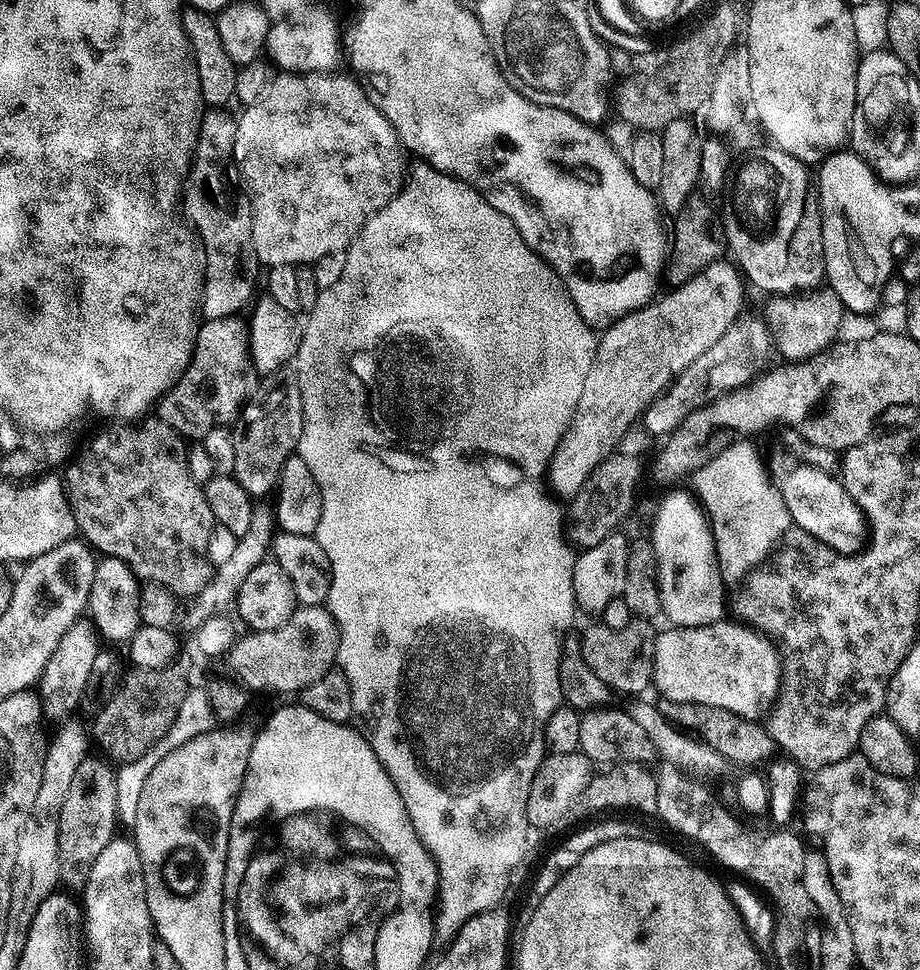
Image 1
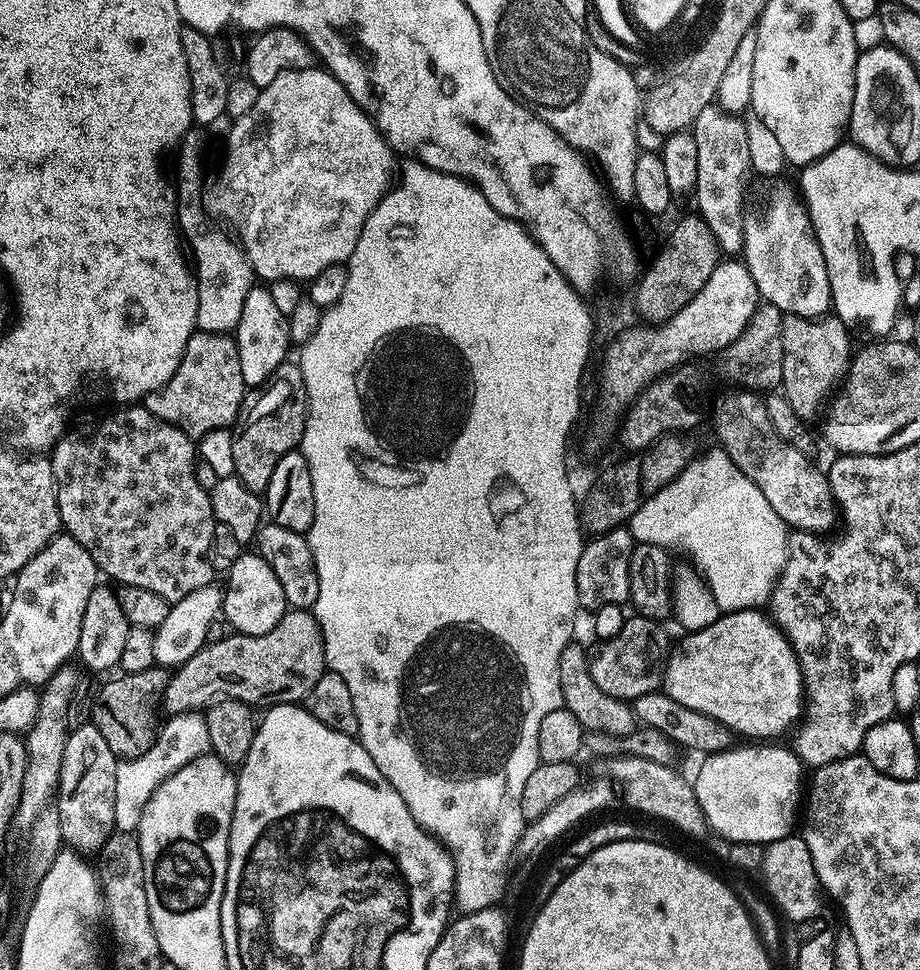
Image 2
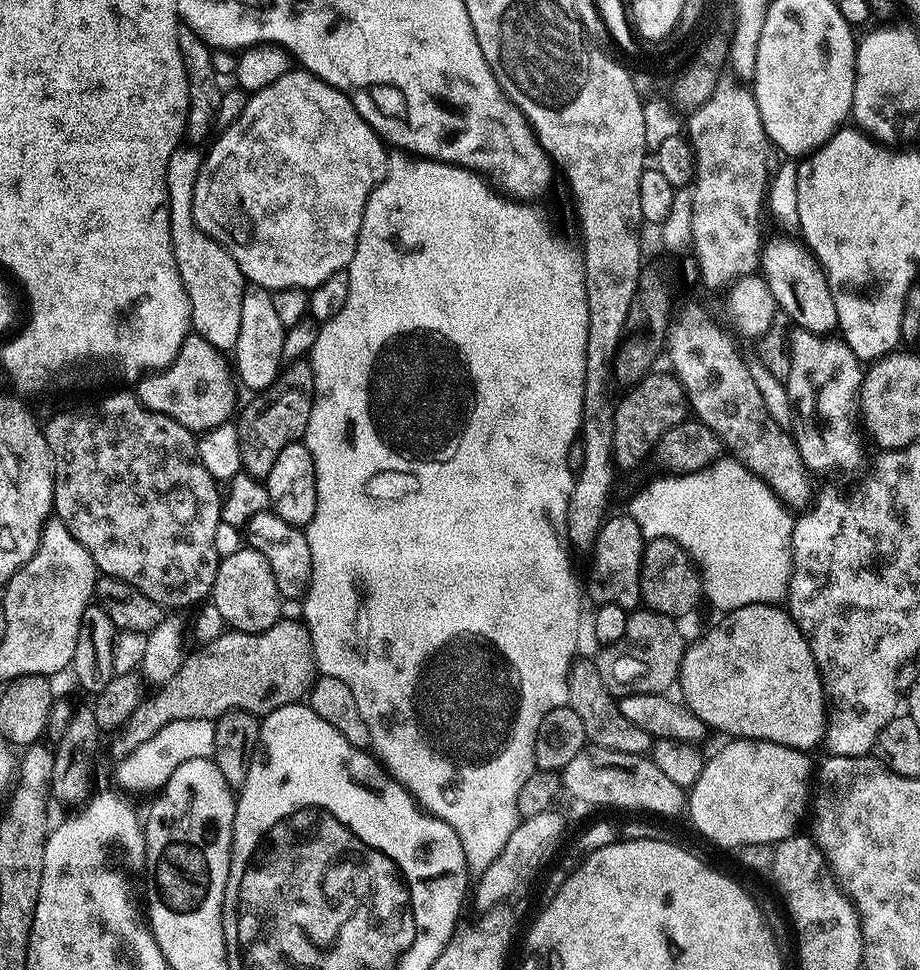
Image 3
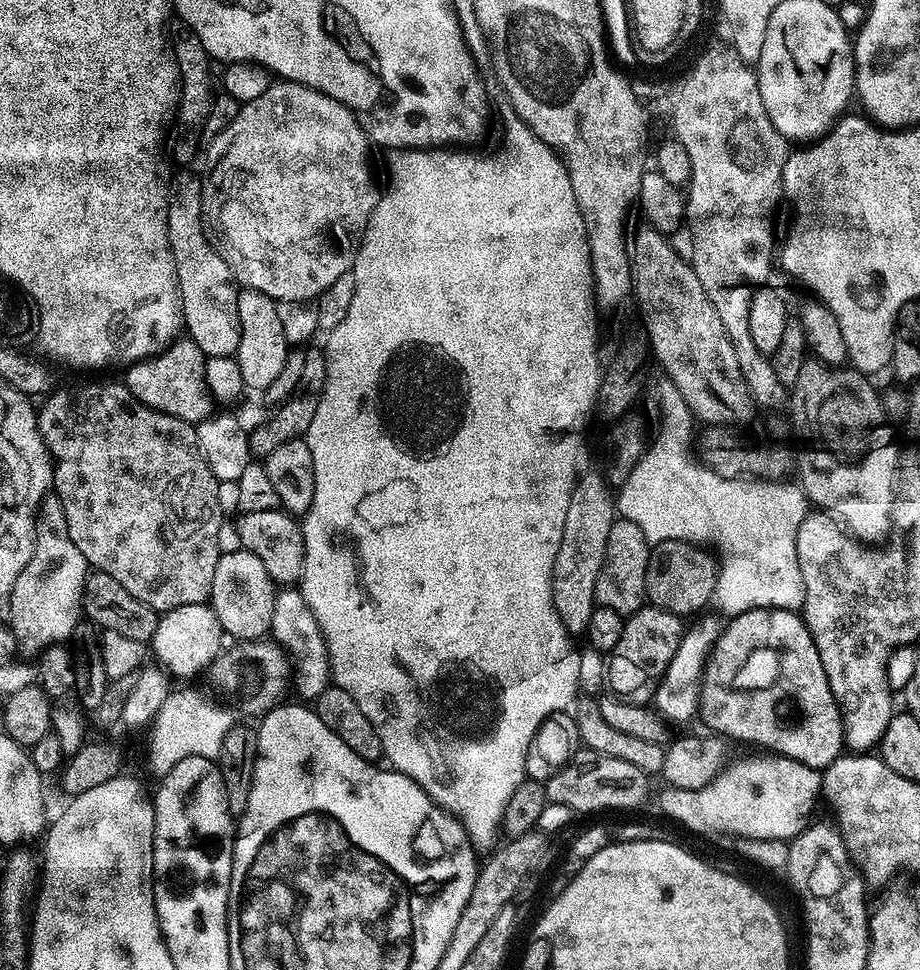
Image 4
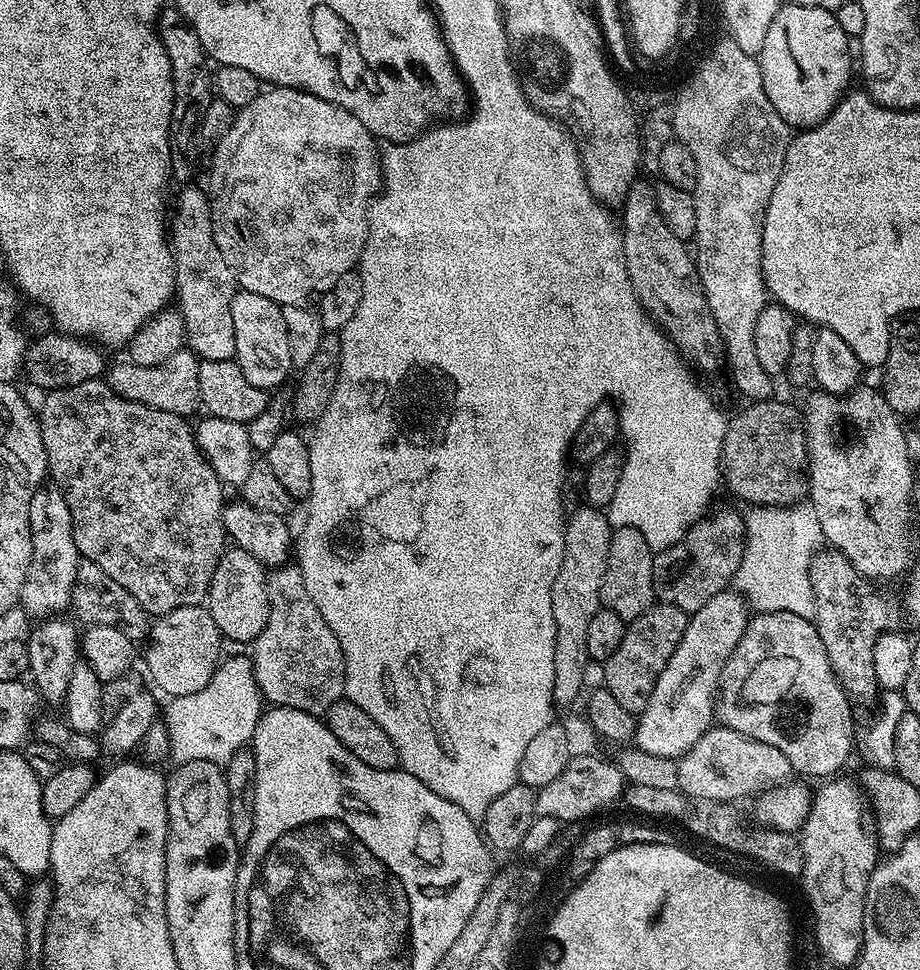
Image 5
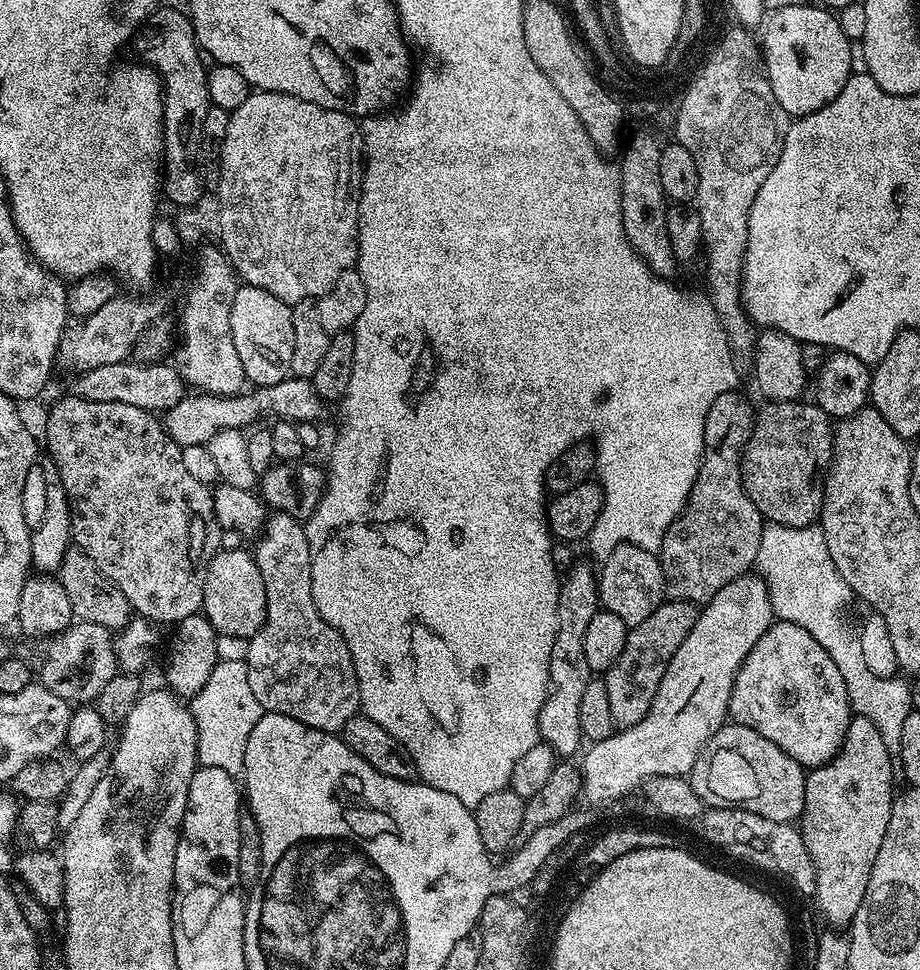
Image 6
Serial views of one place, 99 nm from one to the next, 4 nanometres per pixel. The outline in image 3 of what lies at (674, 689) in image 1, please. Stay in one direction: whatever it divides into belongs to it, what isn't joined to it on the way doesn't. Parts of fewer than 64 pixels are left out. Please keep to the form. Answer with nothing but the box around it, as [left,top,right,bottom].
[678,604,826,750]

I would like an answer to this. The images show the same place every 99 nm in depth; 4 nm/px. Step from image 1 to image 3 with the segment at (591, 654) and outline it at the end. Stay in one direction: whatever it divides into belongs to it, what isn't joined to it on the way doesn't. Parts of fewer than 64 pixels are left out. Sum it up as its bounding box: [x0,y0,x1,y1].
[595,611,686,693]

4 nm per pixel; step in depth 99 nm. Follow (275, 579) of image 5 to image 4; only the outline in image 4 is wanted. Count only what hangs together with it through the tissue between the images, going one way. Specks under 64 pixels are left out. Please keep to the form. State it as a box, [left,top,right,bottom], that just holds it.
[270,586,330,701]

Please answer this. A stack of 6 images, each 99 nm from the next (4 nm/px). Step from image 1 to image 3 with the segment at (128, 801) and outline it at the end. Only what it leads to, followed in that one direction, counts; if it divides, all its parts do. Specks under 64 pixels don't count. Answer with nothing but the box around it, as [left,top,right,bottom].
[116,718,214,793]

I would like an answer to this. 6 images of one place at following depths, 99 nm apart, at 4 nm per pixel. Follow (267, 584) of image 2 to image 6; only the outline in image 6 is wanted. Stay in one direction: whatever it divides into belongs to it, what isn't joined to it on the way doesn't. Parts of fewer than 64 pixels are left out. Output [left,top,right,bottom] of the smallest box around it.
[202,546,266,640]

